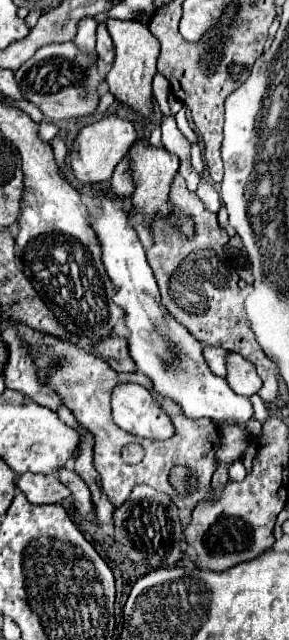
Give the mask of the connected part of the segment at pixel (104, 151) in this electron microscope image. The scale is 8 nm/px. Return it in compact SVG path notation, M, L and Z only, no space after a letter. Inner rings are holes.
M105 116L99 122L83 126L79 136L73 142L73 156L69 154L71 170L73 170L75 178L81 184L99 184L99 182L107 182L111 178L111 192L115 194L115 198L129 198L133 194L133 180L131 180L131 172L129 172L129 162L125 156L127 156L129 148L135 144L135 140L137 140L137 132L135 132L133 124L119 116Z

